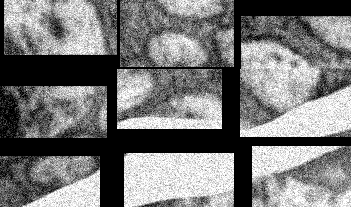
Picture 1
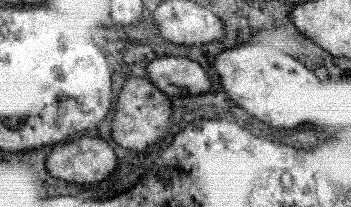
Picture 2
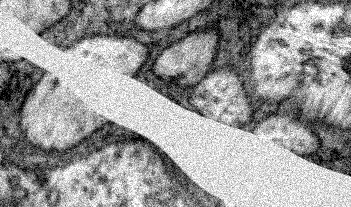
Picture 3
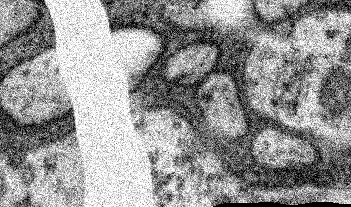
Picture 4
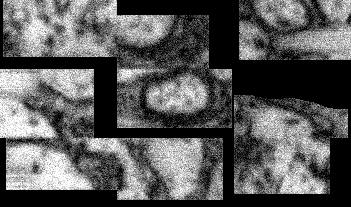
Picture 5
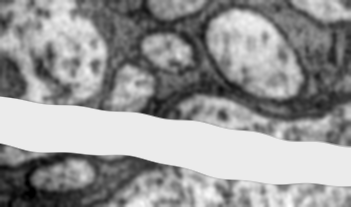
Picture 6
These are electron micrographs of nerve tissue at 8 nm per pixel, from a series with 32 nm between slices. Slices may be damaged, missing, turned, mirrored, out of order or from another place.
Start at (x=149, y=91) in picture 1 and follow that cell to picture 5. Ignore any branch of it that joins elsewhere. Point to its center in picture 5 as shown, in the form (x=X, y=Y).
(x=247, y=46)

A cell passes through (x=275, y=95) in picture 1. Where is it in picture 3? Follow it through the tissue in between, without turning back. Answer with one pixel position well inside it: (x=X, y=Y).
(x=68, y=105)

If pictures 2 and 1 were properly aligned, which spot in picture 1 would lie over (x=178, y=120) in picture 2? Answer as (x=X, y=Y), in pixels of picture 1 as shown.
(x=159, y=92)

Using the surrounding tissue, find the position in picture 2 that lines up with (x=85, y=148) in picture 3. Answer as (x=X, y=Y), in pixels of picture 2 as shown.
(x=252, y=125)

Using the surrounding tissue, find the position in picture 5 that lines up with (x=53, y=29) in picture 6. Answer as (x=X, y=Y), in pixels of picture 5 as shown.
(x=47, y=184)

